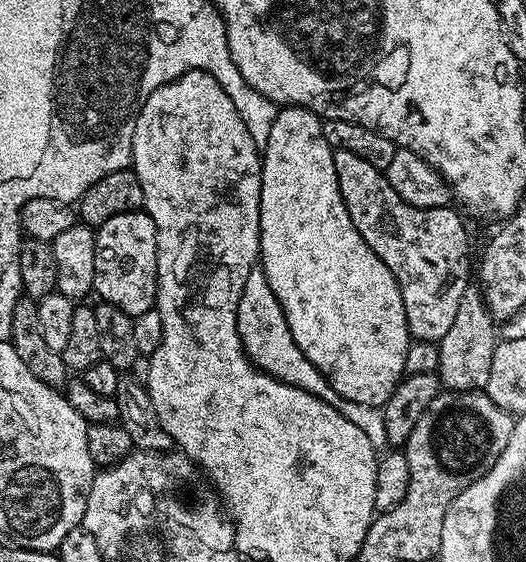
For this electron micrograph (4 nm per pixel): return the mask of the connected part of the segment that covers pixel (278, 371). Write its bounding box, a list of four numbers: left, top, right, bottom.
[238,266,388,450]

